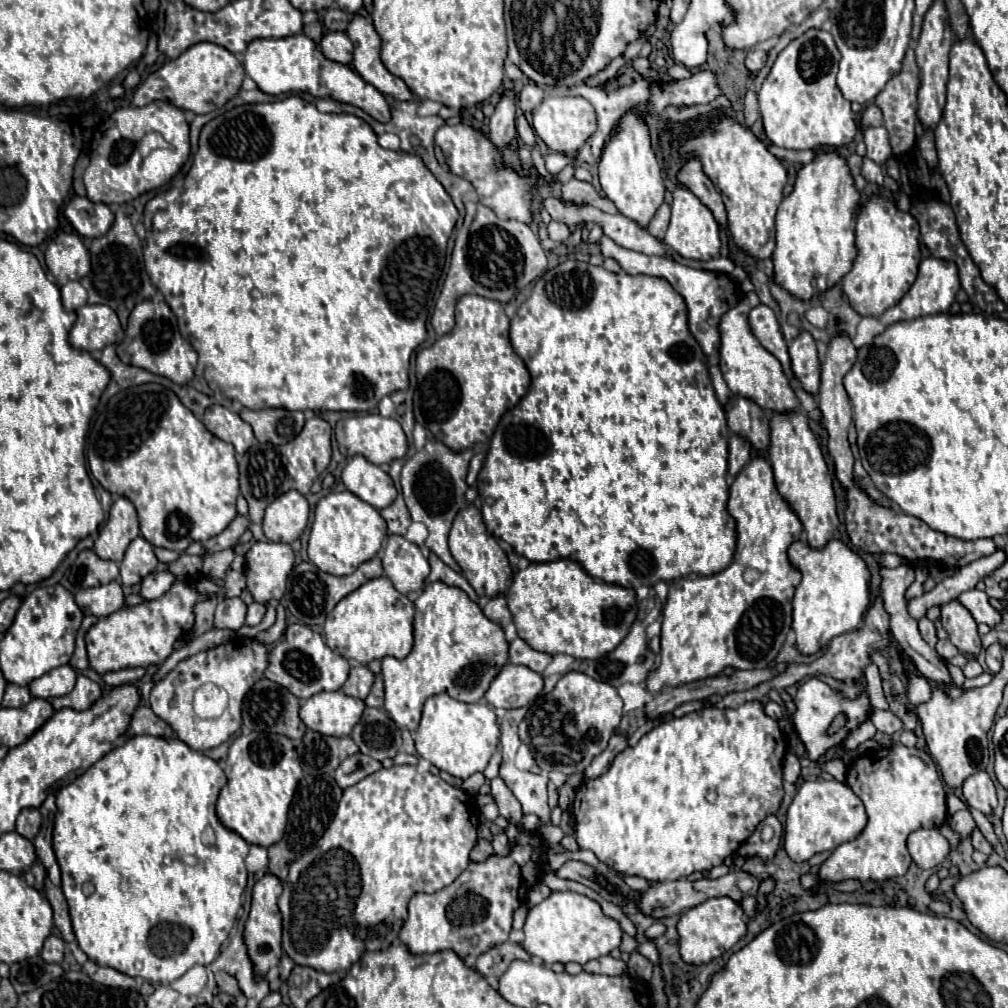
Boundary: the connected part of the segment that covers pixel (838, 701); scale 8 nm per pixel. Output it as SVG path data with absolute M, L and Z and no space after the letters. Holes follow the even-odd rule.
M809 679L809 681L801 683L793 701L795 701L795 713L791 715L791 723L793 723L799 739L805 743L805 749L807 749L807 755L811 761L817 761L823 753L827 753L827 749L839 745L851 729L855 729L861 721L865 721L867 719L867 707L869 707L867 693L857 697L855 701L847 701L847 699L835 695L835 691L831 691L831 687L819 679ZM837 715L845 715L847 723L837 733L827 735L827 729Z

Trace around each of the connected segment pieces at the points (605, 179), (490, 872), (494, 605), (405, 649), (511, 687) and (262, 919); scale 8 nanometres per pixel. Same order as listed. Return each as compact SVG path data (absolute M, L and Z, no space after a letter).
M627 113L619 121L619 131L603 149L599 161L599 181L601 189L615 203L621 215L635 221L639 227L649 227L655 211L665 199L665 185L661 179L661 167L651 149L649 129L637 113Z
M519 827L519 841L521 845L511 849L507 857L491 855L483 863L469 863L469 867L445 889L427 895L417 893L409 901L409 919L405 921L399 939L407 945L413 955L423 953L437 953L451 949L461 959L471 953L469 945L469 931L473 923L473 933L479 933L479 953L489 951L493 945L505 943L511 933L513 911L521 905L519 889L523 895L531 887L529 879L541 875L541 839Z
M495 597L491 599L485 609L483 609L485 617L495 621L499 627L507 627L511 623L511 613L507 609L507 603L505 603L505 597Z
M375 577L365 581L359 589L343 597L325 620L325 643L341 657L355 659L357 663L369 663L387 655L405 659L413 647L413 603L399 593L387 577Z
M505 665L491 681L483 699L495 709L515 709L529 705L541 693L541 689L543 677L539 673L533 673L523 665Z
M265 873L253 887L251 913L245 923L245 943L247 943L249 957L255 965L257 975L265 975L273 965L277 965L279 957L283 953L283 949L281 949L281 911L277 907L277 899L279 899L281 891L283 891L283 885L273 873Z

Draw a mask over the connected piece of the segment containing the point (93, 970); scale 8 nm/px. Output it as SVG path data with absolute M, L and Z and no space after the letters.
M87 961L83 965L83 971L97 983L105 985L105 987L117 987L117 989L135 989L135 979L125 975L125 973L119 973L111 967L99 967L97 963L93 961Z

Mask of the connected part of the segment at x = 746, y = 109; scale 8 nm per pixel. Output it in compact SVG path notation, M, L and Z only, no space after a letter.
M747 91L745 95L745 103L743 103L743 115L745 115L745 129L751 129L753 123L759 117L759 107L757 107L757 93L755 91Z

